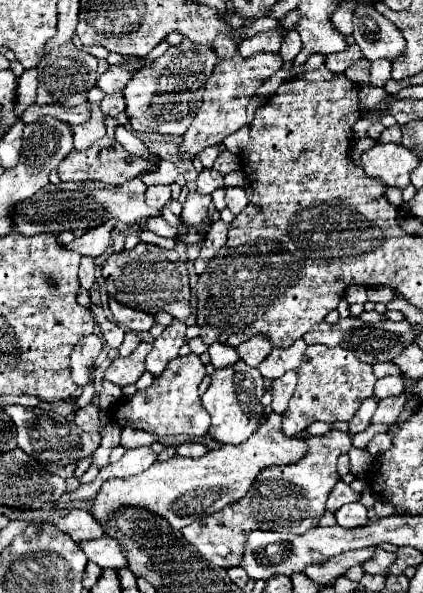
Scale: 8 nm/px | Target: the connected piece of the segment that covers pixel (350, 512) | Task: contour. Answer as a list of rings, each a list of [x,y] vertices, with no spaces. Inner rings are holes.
[[[348,503],[336,511],[336,521],[344,529],[364,527],[368,523],[368,509],[362,503]]]

